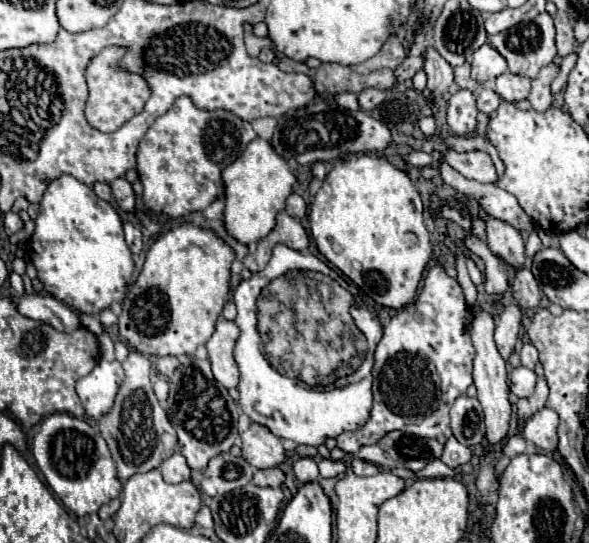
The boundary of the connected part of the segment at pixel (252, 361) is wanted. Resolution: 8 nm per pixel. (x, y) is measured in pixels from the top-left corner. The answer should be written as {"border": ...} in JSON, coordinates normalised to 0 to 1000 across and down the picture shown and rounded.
{"border":[[[469,449],[462,475],[455,490],[445,501],[428,505],[428,512],[411,516],[407,527],[397,538],[397,556],[404,567],[401,597],[407,604],[407,622],[401,626],[397,641],[397,659],[407,678],[407,707],[404,707],[404,744],[411,759],[435,781],[452,785],[458,796],[465,796],[472,807],[489,807],[499,810],[503,818],[526,818],[540,821],[553,807],[570,807],[581,796],[608,792],[621,781],[632,751],[632,692],[621,692],[601,707],[567,715],[567,718],[540,718],[513,707],[509,700],[496,700],[469,685],[458,667],[448,659],[441,645],[441,615],[436,604],[435,554],[438,541],[445,538],[445,527],[452,519],[462,519],[472,512],[472,505],[486,505],[486,497],[540,497],[547,505],[557,505],[577,525],[586,525],[587,516],[576,508],[565,497],[557,494],[543,475],[533,468],[513,468],[506,460],[496,460],[482,449]]]}

